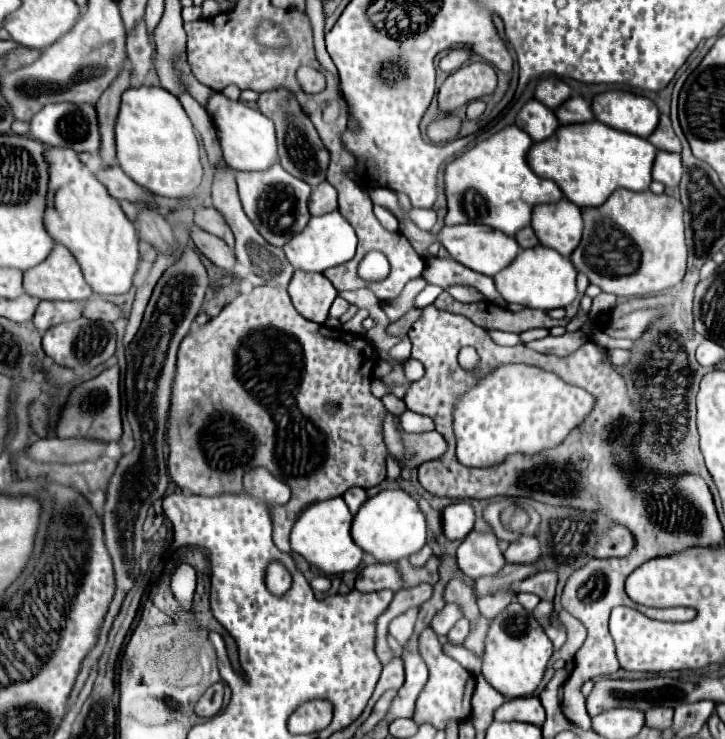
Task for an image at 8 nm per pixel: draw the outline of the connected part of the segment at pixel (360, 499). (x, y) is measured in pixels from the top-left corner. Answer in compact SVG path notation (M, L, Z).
M352 487L352 489L348 489L342 497L344 497L344 501L346 501L346 505L348 505L348 509L350 509L352 515L356 515L358 509L360 509L360 505L368 499L366 491L360 489L360 487Z

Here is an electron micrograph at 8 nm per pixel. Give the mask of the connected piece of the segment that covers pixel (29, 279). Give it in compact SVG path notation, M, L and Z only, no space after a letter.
M56 245L44 263L24 273L24 291L50 301L86 301L92 295L80 265L64 245Z

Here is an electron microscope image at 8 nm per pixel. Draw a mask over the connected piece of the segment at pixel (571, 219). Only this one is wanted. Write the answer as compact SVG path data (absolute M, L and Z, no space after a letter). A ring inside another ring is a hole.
M568 199L540 205L532 211L532 229L544 247L556 249L560 255L570 257L584 231L580 207Z

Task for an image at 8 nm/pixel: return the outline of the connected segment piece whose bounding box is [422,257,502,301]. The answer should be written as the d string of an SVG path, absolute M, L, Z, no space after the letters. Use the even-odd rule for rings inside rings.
M432 257L432 259L428 259L422 277L428 283L438 285L442 289L446 289L450 285L470 285L470 287L476 287L488 301L502 299L502 295L498 295L498 289L494 285L492 277L476 273L476 271L460 265L452 257L446 257L446 259Z

